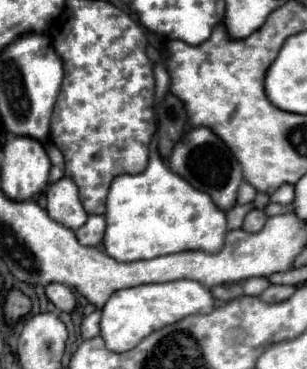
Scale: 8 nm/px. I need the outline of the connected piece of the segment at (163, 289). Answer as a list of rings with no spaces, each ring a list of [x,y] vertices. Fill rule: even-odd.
[[[190,279],[180,281],[168,281],[168,283],[150,283],[150,285],[138,285],[130,289],[120,289],[110,295],[106,305],[102,307],[100,317],[100,337],[104,339],[106,347],[110,351],[128,351],[140,343],[140,339],[148,337],[152,331],[158,331],[160,327],[178,323],[180,319],[188,315],[208,313],[214,309],[214,297],[212,293]]]

